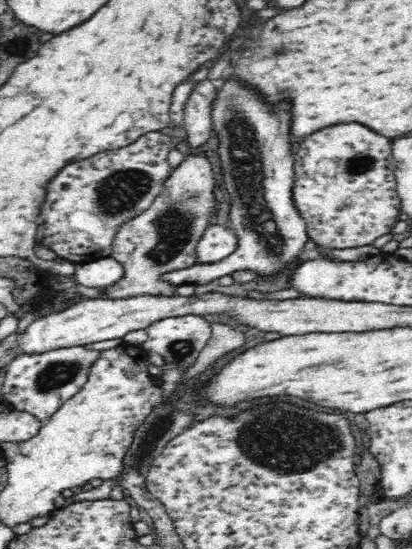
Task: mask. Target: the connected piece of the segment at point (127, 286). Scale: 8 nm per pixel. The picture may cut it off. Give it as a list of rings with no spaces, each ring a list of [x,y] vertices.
[[[189,154],[165,181],[162,194],[130,223],[124,223],[111,247],[111,256],[122,264],[122,277],[104,287],[100,299],[134,299],[142,295],[152,298],[176,297],[176,284],[166,282],[165,275],[172,271],[196,265],[195,247],[209,220],[214,215],[215,180],[208,158]]]

